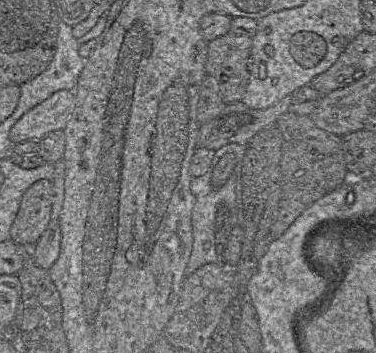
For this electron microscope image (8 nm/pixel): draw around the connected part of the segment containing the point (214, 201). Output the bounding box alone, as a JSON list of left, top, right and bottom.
[185,143,247,277]

